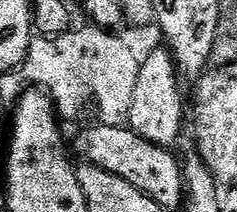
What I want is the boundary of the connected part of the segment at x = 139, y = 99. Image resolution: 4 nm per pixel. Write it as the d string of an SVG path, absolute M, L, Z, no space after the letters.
M161 48L154 50L147 58L144 57L139 64L128 128L150 143L174 147L182 133L182 120L188 117L188 105L186 107L182 97L178 81L180 74L174 58L167 48Z

